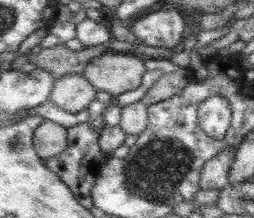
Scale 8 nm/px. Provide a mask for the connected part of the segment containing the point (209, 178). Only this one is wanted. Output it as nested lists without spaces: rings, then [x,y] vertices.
[[[228,147],[204,163],[201,170],[199,186],[201,190],[221,190],[228,185],[232,161],[237,147]]]

